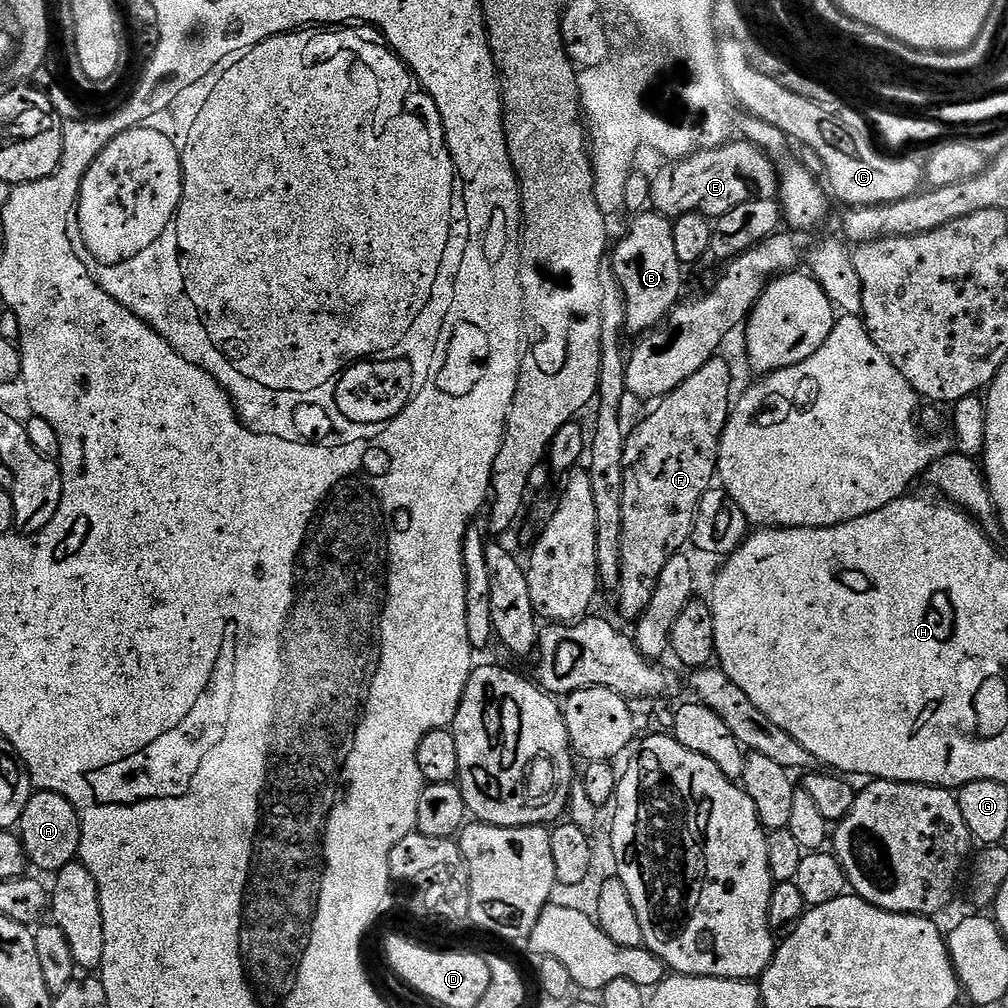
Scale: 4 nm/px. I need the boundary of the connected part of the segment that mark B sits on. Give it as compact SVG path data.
M645 210L632 222L632 229L621 238L616 253L615 248L611 253L610 268L618 274L626 294L627 331L643 334L651 332L680 303L685 269L674 250L673 221L669 217Z

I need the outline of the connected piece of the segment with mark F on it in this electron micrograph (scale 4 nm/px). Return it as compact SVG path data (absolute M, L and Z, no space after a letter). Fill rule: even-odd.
M713 358L709 364L702 366L702 370L698 370L698 374L694 374L694 378L682 382L682 386L663 397L655 405L657 408L633 432L631 429L627 433L624 441L624 501L618 589L620 612L624 616L639 618L646 610L662 570L689 543L696 511L717 479L716 463L720 453L720 439L728 425L730 401L733 399L732 368L720 359Z

